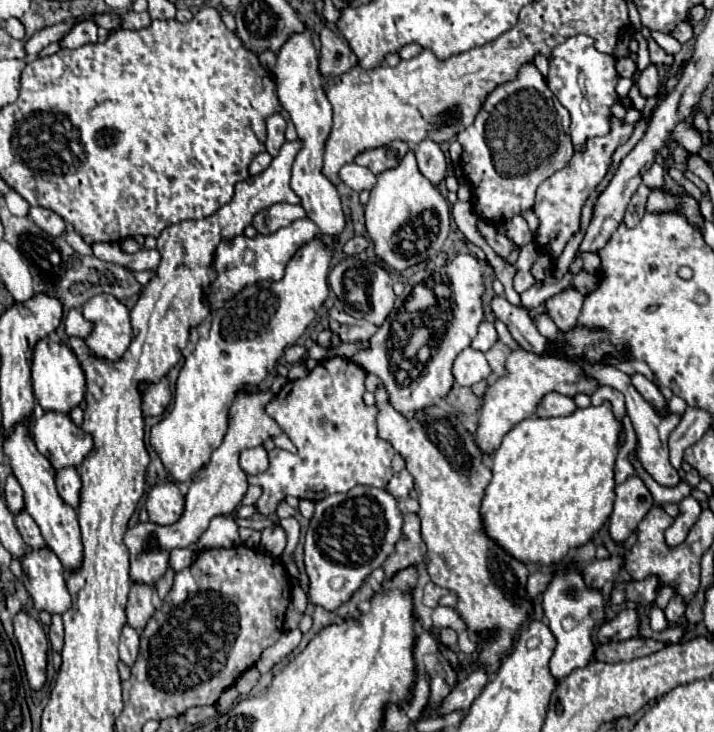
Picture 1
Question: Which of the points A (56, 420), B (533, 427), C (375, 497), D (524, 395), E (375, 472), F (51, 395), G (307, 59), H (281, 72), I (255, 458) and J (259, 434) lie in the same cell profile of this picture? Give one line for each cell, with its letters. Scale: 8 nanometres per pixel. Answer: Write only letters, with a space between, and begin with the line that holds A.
A
B
C
D
E
F
G H
I
J

